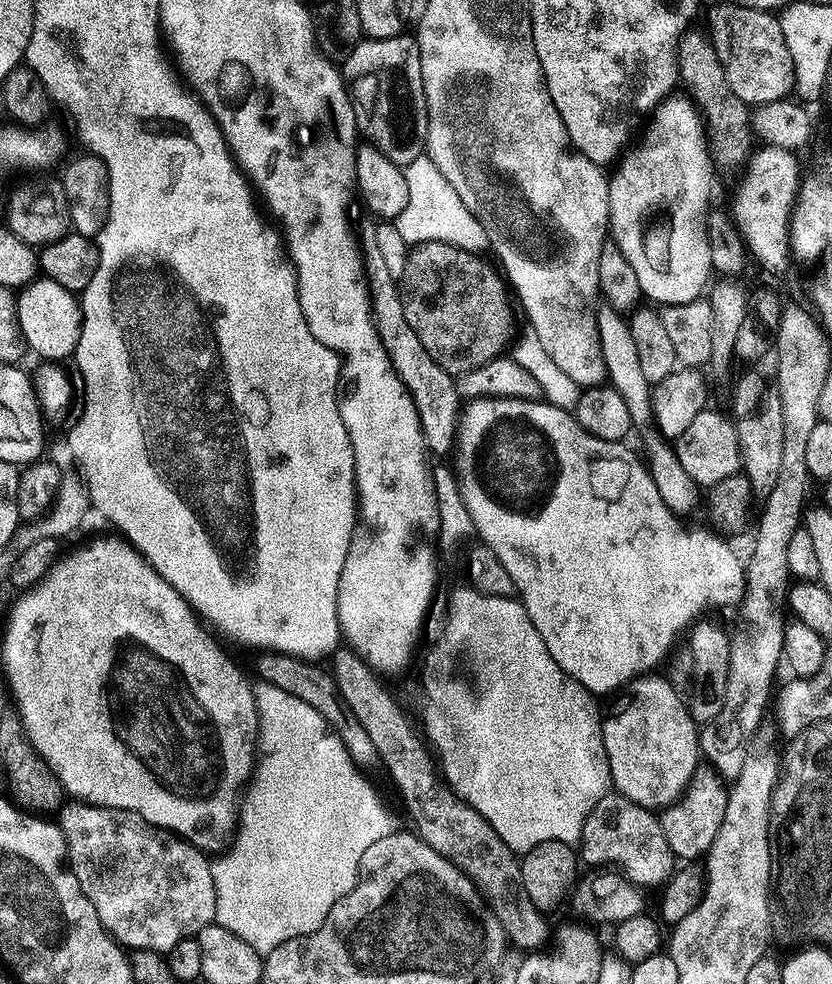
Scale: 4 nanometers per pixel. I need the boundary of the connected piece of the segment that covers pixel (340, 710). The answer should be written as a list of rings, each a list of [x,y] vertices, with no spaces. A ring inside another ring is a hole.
[[[265,651],[261,656],[264,657],[256,664],[257,670],[260,671],[261,681],[274,685],[278,690],[286,690],[286,694],[294,698],[302,698],[306,706],[314,706],[314,710],[322,714],[329,728],[336,733],[342,746],[346,746],[357,768],[369,770],[368,768],[377,767],[380,754],[374,748],[374,741],[362,726],[362,722],[358,722],[354,710],[350,708],[350,702],[346,702],[346,698],[342,696],[342,690],[338,686],[336,677],[327,667],[310,660],[301,660],[298,656],[287,656],[284,652]]]

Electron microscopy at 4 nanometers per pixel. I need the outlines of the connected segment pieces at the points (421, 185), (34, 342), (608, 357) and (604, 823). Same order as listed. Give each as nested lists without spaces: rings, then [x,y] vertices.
[[[425,154],[414,158],[414,162],[403,165],[403,169],[410,198],[406,202],[406,210],[396,216],[394,223],[406,245],[446,242],[467,252],[484,254],[489,251],[488,235],[482,222],[478,222],[478,218],[474,218],[470,210],[466,210],[466,202],[458,198],[458,190],[454,190],[450,182],[446,182],[446,174],[442,174],[442,170],[434,166],[429,156]]]
[[[37,278],[19,289],[16,308],[24,341],[31,351],[33,348],[38,355],[44,356],[40,358],[48,362],[64,362],[67,356],[69,359],[75,353],[84,322],[77,293],[66,290],[66,286],[58,286],[53,280]]]
[[[600,306],[596,310],[596,325],[602,346],[602,356],[608,370],[607,383],[614,390],[618,390],[618,394],[622,394],[622,399],[630,410],[633,429],[637,433],[640,431],[640,436],[644,439],[644,448],[648,451],[646,467],[648,473],[654,478],[654,486],[658,486],[658,494],[662,494],[662,502],[666,502],[668,509],[677,514],[694,511],[696,499],[699,496],[701,499],[702,496],[701,489],[694,482],[694,478],[690,478],[690,474],[686,474],[682,462],[678,462],[675,447],[669,443],[664,433],[656,426],[656,419],[652,416],[653,385],[648,384],[646,377],[642,375],[642,369],[638,362],[638,349],[634,346],[634,338],[630,335],[628,320],[612,308]]]
[[[619,794],[604,796],[590,810],[582,826],[578,856],[583,863],[585,860],[588,864],[613,864],[621,868],[616,870],[641,889],[663,885],[674,871],[674,857],[657,813]]]

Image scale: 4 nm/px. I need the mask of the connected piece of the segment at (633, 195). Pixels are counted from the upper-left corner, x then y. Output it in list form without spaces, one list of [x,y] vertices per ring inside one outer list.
[[[676,95],[665,96],[656,105],[647,121],[648,129],[647,124],[643,129],[644,137],[640,141],[637,139],[619,157],[616,173],[611,173],[608,182],[611,239],[620,247],[622,254],[626,254],[626,262],[630,262],[638,277],[641,293],[660,306],[685,304],[703,297],[710,284],[708,275],[712,276],[714,272],[707,238],[708,199],[712,196],[714,161],[710,155],[706,121],[700,108],[687,95]]]

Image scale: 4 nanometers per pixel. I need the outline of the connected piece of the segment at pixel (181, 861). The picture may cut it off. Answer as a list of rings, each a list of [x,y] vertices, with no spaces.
[[[68,802],[58,813],[64,841],[68,843],[68,867],[78,878],[82,894],[90,898],[102,926],[125,949],[141,948],[166,954],[178,942],[195,937],[216,919],[216,891],[209,857],[187,840],[165,834],[148,824],[139,812],[99,808],[83,802]]]

